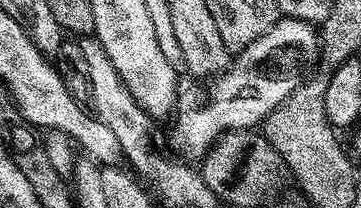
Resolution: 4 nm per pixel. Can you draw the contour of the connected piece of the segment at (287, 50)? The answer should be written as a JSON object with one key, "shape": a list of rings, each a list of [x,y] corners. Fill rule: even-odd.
{"shape":[[[280,20],[271,31],[238,53],[239,58],[234,59],[231,69],[214,83],[213,96],[204,110],[197,110],[178,95],[175,100],[177,120],[169,130],[169,142],[179,152],[178,157],[189,164],[198,163],[222,133],[258,127],[298,87],[309,67],[316,63],[319,51],[318,35],[305,21]]]}

